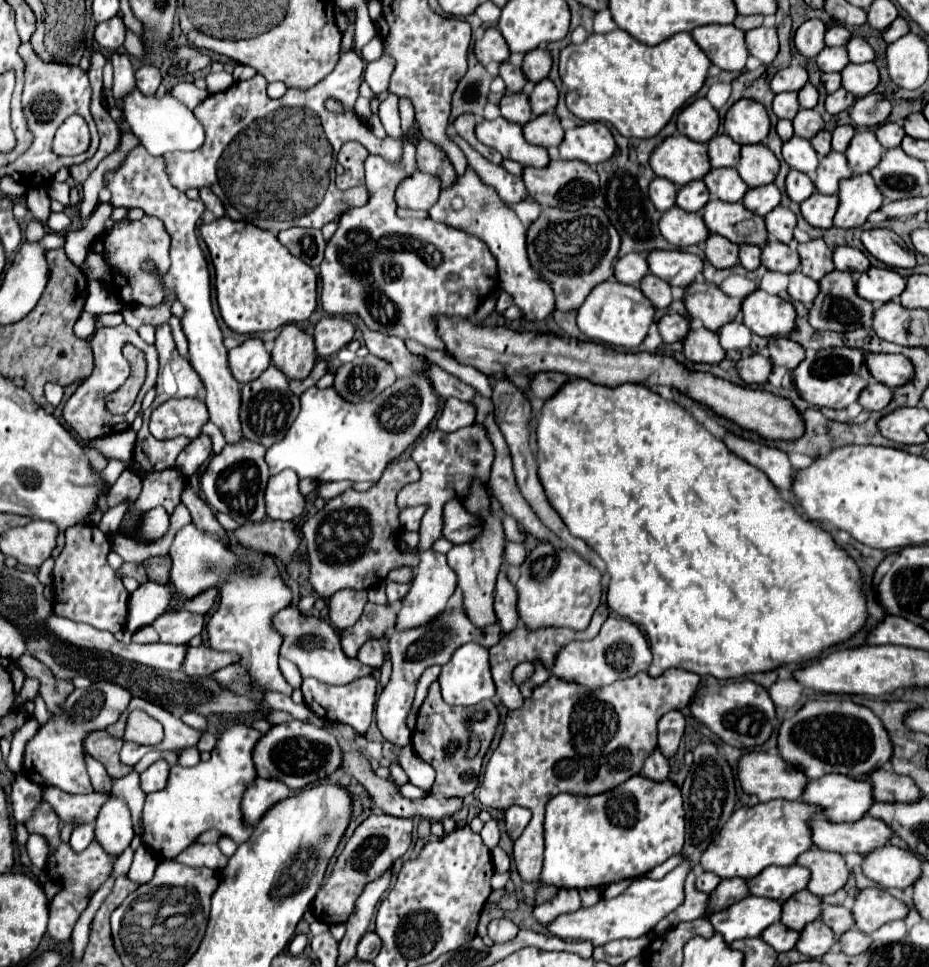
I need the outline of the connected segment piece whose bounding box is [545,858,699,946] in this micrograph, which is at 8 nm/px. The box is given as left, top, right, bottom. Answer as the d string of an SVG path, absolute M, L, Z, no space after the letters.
M689 858L661 880L651 880L651 878L635 880L623 894L615 898L609 898L609 900L603 898L591 908L579 908L575 912L557 916L545 926L545 930L563 940L589 940L593 942L593 946L601 946L619 938L641 938L649 934L669 912L673 912L677 906L683 904L685 878L697 864L699 860Z

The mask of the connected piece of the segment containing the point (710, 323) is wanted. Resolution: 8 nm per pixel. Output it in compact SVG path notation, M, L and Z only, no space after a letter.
M699 280L687 288L685 306L691 318L699 318L705 328L717 332L721 326L735 320L741 310L741 300L723 294L715 284Z

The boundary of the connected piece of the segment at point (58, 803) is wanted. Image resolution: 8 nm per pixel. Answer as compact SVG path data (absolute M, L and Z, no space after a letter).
M45 786L43 788L43 800L47 800L53 810L57 812L57 816L63 822L75 822L77 824L85 824L85 822L93 822L101 810L101 806L105 804L107 796L93 792L93 794L67 794L61 792L59 788L53 786Z

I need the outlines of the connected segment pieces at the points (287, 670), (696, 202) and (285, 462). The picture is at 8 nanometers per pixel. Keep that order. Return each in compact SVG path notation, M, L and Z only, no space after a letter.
M281 658L281 670L283 670L285 680L287 680L293 688L299 688L299 686L301 686L301 674L299 674L299 668L297 668L295 664L291 664L289 660L283 660L283 658Z
M695 180L687 186L683 186L677 194L677 206L687 212L697 212L709 202L709 190L701 180Z
M413 372L407 378L397 378L381 396L365 404L349 404L337 396L337 390L331 388L309 388L301 394L301 410L289 428L287 436L267 448L267 464L271 474L279 474L285 468L297 472L299 478L311 478L317 482L333 482L333 480L353 480L353 482L377 482L391 460L399 458L431 424L439 410L439 396L433 390L433 384L427 374Z

